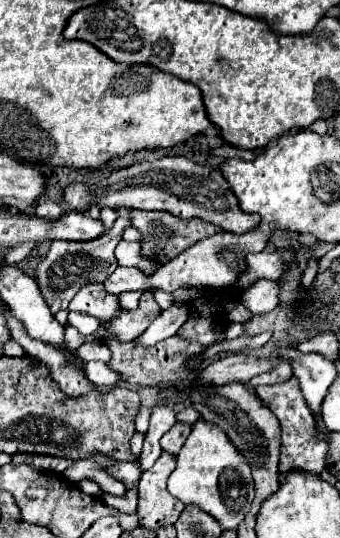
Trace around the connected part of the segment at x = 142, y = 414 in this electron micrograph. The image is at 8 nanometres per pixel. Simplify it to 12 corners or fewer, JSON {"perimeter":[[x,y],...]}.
{"perimeter":[[139,408],[135,416],[137,432],[147,430],[149,426],[149,408]]}

